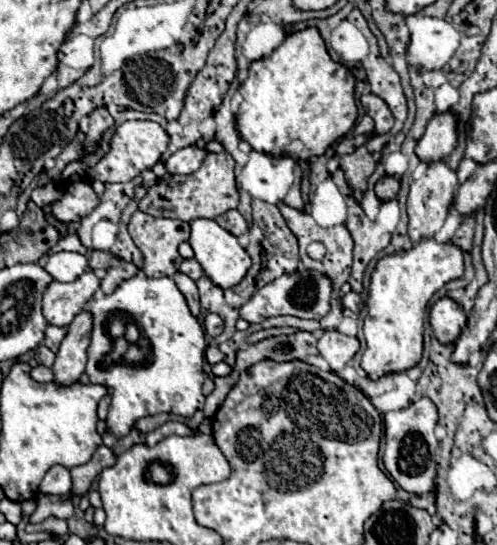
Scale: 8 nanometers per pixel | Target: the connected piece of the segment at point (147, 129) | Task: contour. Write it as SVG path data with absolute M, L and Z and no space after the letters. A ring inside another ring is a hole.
M127 121L115 131L111 141L111 151L93 169L87 169L87 175L103 183L131 181L133 177L139 177L141 171L153 169L153 165L161 161L161 155L167 151L167 145L169 145L169 135L161 125L153 121Z

